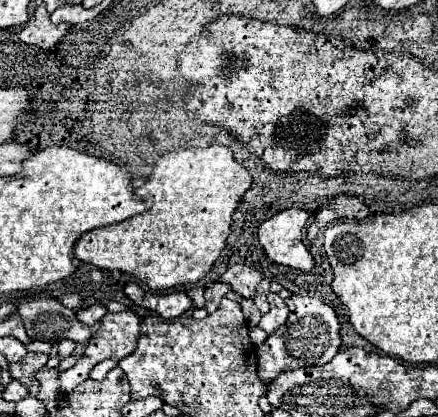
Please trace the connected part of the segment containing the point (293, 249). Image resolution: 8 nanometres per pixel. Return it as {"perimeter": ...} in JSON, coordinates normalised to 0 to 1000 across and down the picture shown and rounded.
{"perimeter":[[[683,499],[632,508],[623,523],[591,542],[591,580],[605,609],[632,628],[692,652],[705,652],[719,633],[710,604],[692,585],[692,547],[705,513]]]}

